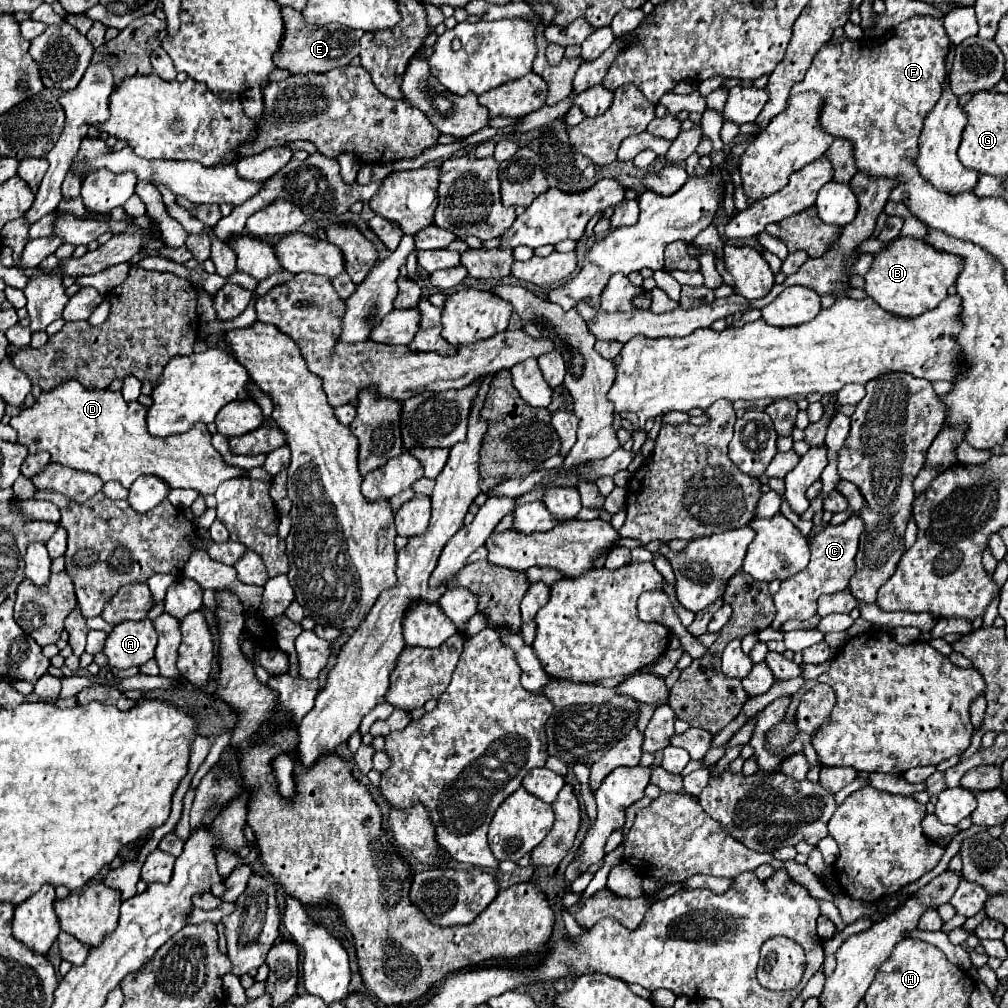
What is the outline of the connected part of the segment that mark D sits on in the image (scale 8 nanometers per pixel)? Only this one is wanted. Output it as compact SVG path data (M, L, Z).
M67 379L49 391L41 391L39 399L31 407L21 409L19 415L11 417L9 425L19 433L17 443L27 445L29 453L47 451L51 453L51 463L93 473L103 481L119 481L127 489L139 475L155 475L167 481L171 487L187 487L197 489L201 495L213 495L223 481L245 475L243 469L227 465L213 449L211 433L207 431L205 423L195 423L187 433L181 435L155 437L147 431L147 411L149 407L141 405L139 401L125 401L121 391L87 389L77 379Z

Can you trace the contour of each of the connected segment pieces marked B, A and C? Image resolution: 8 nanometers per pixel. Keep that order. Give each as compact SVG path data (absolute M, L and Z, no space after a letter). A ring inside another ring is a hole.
M897 237L885 251L875 253L873 267L865 275L865 291L885 311L899 317L919 317L927 309L935 309L963 269L963 259L953 253L937 251L933 245L909 237Z
M149 619L145 621L123 621L113 627L105 639L103 653L109 659L109 667L129 669L143 665L153 657L157 645L157 633Z
M851 515L845 523L841 525L825 525L809 543L811 547L811 563L805 571L781 581L781 589L773 595L775 601L775 619L771 627L779 631L785 621L789 619L799 619L805 621L817 613L817 599L823 593L839 593L845 591L849 585L849 579L855 573L855 555L857 555L857 543L859 537L865 529L865 523L857 517Z

